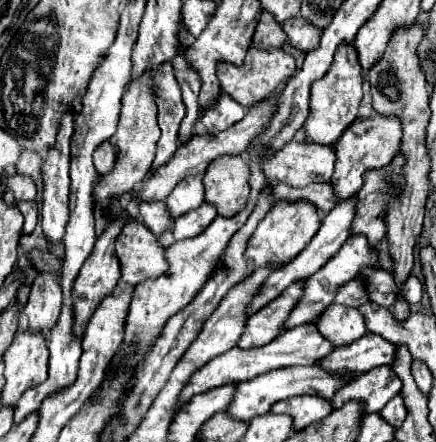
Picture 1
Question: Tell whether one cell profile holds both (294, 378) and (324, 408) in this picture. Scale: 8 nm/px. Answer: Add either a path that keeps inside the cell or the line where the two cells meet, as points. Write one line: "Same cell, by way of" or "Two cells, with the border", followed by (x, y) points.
Two cells, with the border (270, 411), (273, 404), (279, 403), (281, 400), (291, 399), (295, 396), (315, 395), (331, 401)

